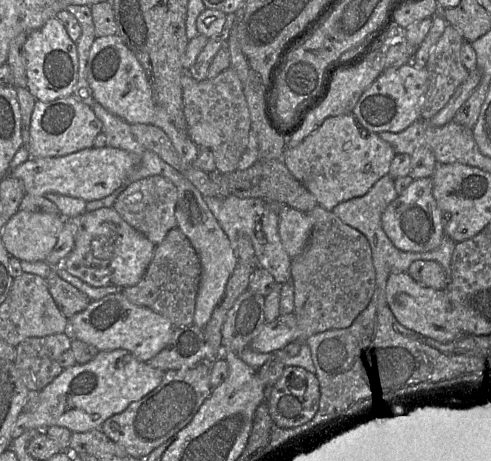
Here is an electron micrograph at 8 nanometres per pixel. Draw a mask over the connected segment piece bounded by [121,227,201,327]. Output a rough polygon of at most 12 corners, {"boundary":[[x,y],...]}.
{"boundary":[[175,227],[143,278],[122,288],[130,302],[193,323],[200,259]]}

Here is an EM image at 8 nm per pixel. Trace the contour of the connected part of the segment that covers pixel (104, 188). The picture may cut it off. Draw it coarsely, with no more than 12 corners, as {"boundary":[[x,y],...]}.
{"boundary":[[91,147],[30,158],[11,175],[28,194],[89,202],[112,194],[139,162]]}

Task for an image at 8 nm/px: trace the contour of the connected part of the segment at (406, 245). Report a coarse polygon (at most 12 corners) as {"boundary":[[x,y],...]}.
{"boundary":[[432,177],[415,179],[382,214],[394,245],[429,252],[446,237]]}

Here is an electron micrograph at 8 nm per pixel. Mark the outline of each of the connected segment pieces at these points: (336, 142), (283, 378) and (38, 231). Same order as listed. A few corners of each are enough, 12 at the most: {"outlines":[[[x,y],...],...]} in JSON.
{"outlines":[[[353,113],[282,160],[332,211],[389,173],[394,148]],[[285,366],[269,390],[280,428],[310,421],[319,408],[315,373]],[[19,210],[2,242],[20,261],[46,261],[61,214]]]}

